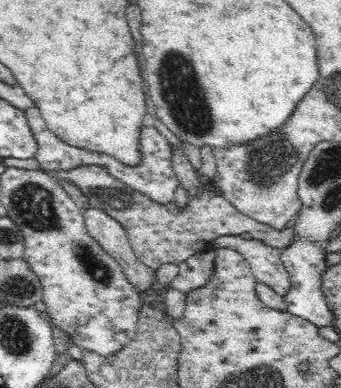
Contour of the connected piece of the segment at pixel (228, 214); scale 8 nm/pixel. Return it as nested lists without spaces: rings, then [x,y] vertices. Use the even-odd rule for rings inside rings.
[[[81,166],[70,171],[47,173],[58,180],[76,185],[89,198],[91,207],[106,212],[124,226],[133,244],[141,248],[147,245],[147,249],[137,255],[142,262],[155,270],[165,262],[180,264],[186,261],[218,237],[250,233],[254,239],[281,250],[288,249],[294,243],[294,228],[278,231],[274,227],[264,225],[244,215],[224,196],[216,195],[213,190],[203,189],[201,195],[189,198],[186,207],[180,207],[174,200],[165,204],[152,201],[152,198],[109,175],[102,167]]]

